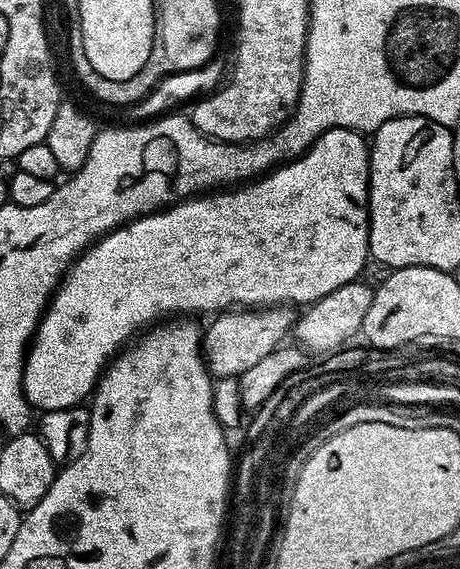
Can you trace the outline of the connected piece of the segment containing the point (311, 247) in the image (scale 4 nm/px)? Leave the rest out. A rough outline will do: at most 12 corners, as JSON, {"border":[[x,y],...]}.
{"border":[[365,134],[121,225],[24,359],[91,398],[161,319],[307,307],[369,264]]}

